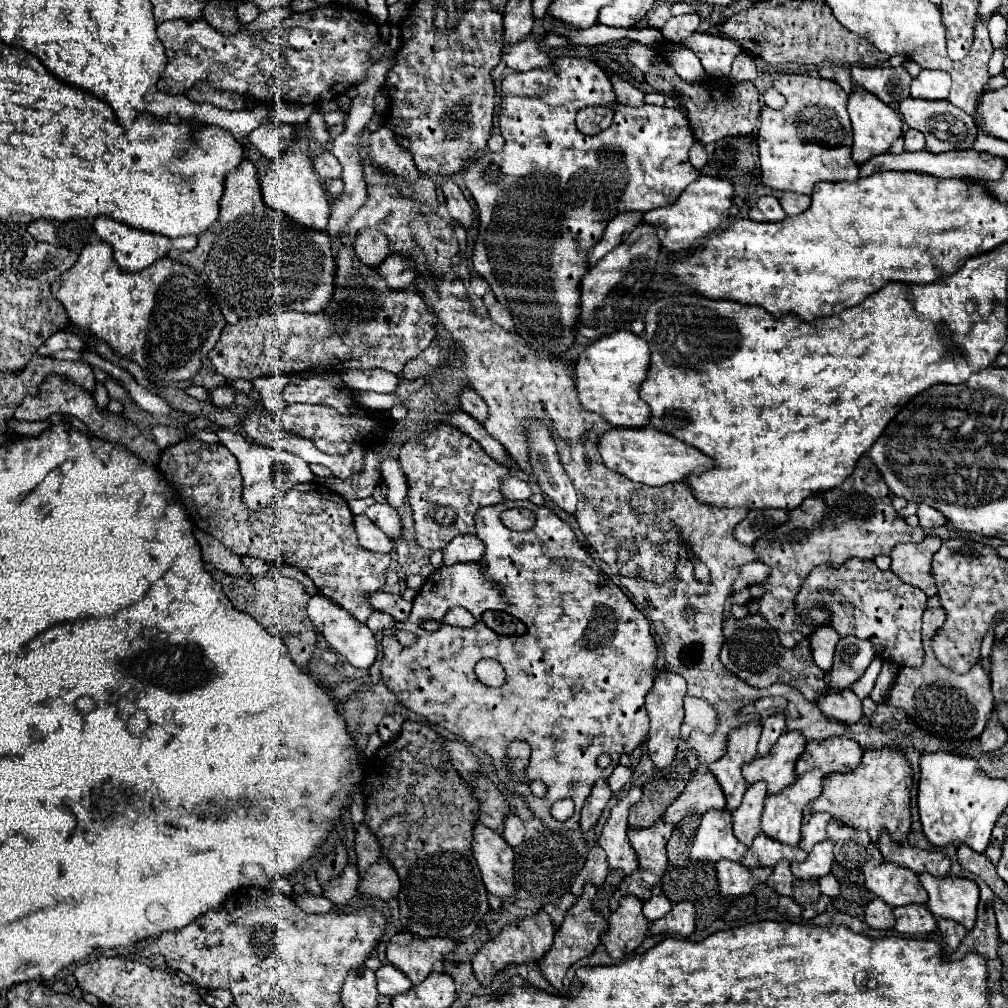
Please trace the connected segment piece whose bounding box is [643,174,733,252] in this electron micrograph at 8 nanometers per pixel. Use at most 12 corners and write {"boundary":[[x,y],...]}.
{"boundary":[[707,174],[643,214],[661,246],[689,252],[729,217],[733,184]]}

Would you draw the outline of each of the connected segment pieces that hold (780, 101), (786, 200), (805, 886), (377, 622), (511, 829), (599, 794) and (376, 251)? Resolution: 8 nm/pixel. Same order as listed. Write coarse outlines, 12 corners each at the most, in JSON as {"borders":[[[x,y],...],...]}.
{"borders":[[[774,89],[763,94],[765,105],[780,110],[785,97]],[[785,192],[779,198],[787,216],[805,212],[811,196]],[[795,880],[793,900],[801,906],[819,900],[817,880]],[[371,612],[367,624],[375,634],[395,624],[385,612]],[[515,814],[505,820],[503,838],[513,848],[523,842],[523,820]],[[597,780],[581,812],[581,830],[599,820],[609,798],[609,784]],[[377,228],[361,230],[353,248],[369,268],[389,256],[389,240]]]}

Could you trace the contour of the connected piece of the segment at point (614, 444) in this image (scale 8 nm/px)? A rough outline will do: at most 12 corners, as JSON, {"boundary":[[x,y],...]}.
{"boundary":[[653,426],[611,428],[597,450],[633,482],[661,486],[713,460]]}

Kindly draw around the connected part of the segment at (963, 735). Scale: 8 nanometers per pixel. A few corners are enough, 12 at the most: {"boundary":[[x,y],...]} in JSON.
{"boundary":[[945,610],[923,614],[925,662],[891,690],[931,736],[979,738],[993,712],[979,664],[955,674],[935,658]]}

